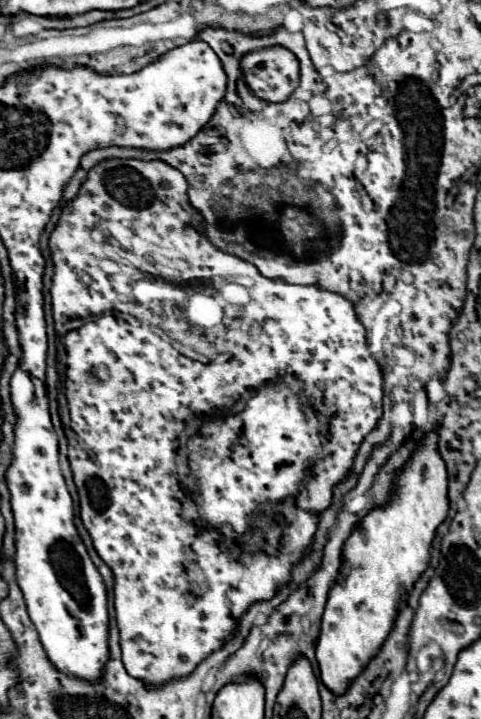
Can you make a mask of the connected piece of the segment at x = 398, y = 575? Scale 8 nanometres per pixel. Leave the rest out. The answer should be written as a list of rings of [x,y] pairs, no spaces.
[[[429,432],[419,450],[401,468],[395,492],[383,508],[371,510],[343,548],[343,566],[323,612],[317,640],[321,680],[333,694],[345,694],[345,686],[365,670],[365,662],[385,642],[393,614],[405,608],[409,592],[431,560],[431,542],[439,524],[447,518],[447,470],[437,450],[437,434]]]

